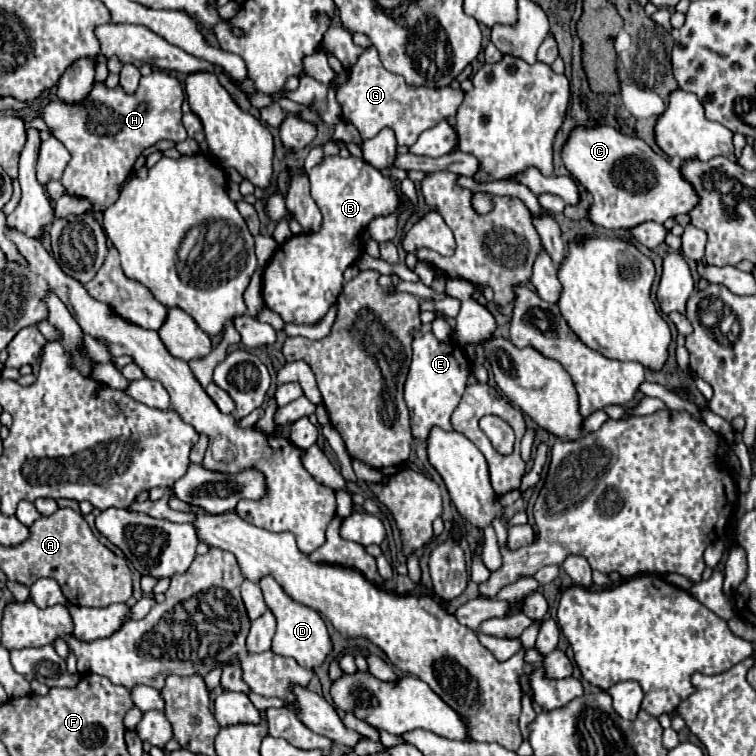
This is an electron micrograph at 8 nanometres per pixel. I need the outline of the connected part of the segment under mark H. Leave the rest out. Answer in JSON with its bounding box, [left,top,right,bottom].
[40,68,188,212]

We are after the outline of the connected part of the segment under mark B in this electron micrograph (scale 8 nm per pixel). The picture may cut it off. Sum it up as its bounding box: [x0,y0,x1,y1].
[262,156,400,324]

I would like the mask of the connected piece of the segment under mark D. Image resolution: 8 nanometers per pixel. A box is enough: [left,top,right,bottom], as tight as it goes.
[260,576,332,670]

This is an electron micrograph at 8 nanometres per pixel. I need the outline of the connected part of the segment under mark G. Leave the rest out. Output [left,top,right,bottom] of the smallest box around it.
[336,48,464,146]

